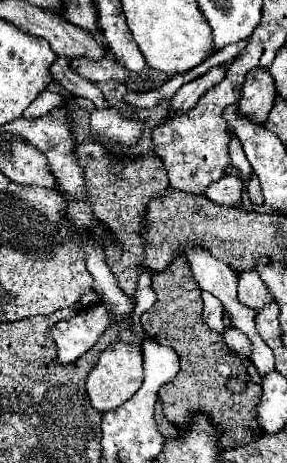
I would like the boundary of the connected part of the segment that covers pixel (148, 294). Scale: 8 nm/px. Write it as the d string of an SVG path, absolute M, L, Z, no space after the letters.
M144 269L140 274L135 295L135 308L131 314L134 331L140 340L146 339L146 332L140 322L141 315L157 301L156 294L151 288L151 277L152 273L147 269Z

